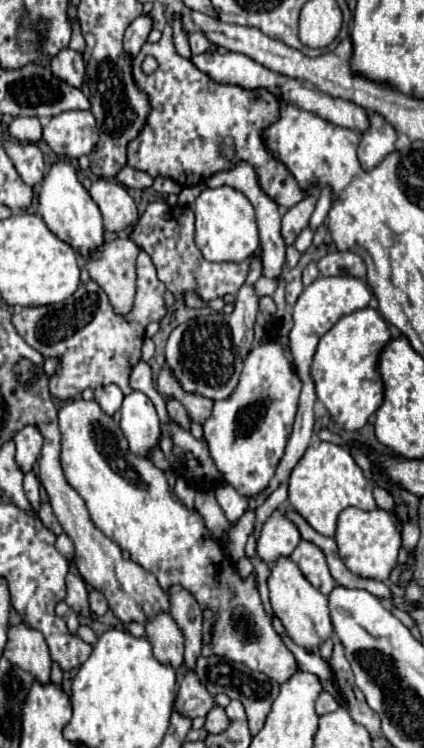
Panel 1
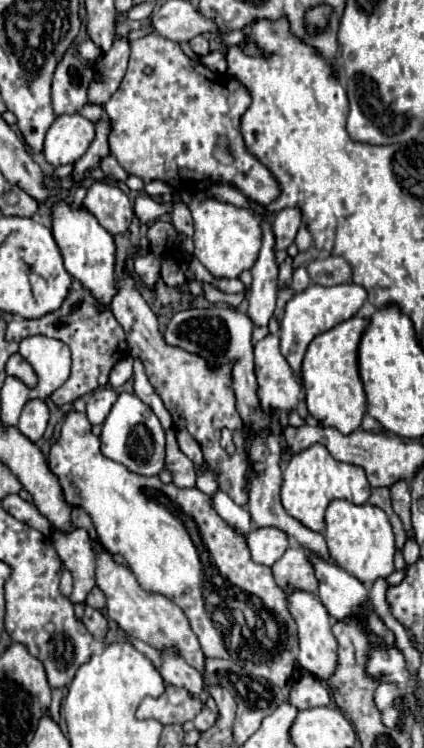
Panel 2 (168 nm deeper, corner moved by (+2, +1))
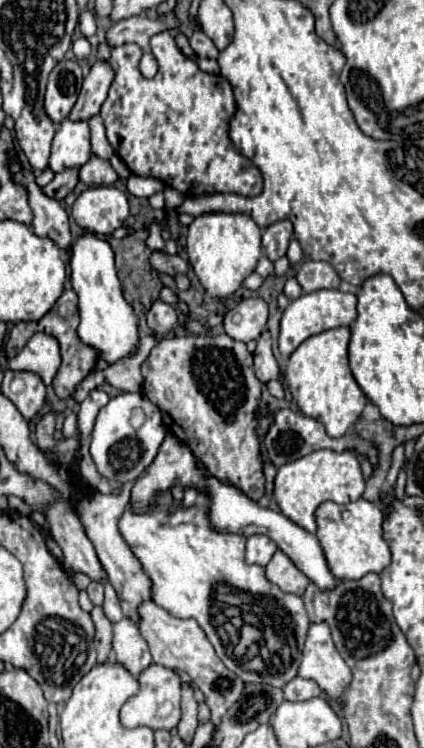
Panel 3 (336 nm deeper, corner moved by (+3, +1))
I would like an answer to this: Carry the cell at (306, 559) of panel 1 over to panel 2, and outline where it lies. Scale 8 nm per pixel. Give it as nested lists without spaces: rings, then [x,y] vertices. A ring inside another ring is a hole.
[[[291,546],[285,550],[281,560],[273,566],[273,578],[283,590],[303,590],[303,592],[317,592],[317,578],[313,564],[309,562],[309,554],[301,546]]]

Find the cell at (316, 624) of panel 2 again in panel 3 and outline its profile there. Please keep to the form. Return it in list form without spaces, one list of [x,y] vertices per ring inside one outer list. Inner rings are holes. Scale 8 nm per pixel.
[[[310,622],[308,634],[306,634],[306,644],[304,644],[304,652],[302,652],[302,662],[298,668],[298,676],[308,676],[310,680],[314,680],[330,698],[340,700],[344,688],[350,684],[350,668],[348,664],[342,660],[342,656],[338,654],[334,642],[332,642],[332,632],[330,626],[326,622]]]

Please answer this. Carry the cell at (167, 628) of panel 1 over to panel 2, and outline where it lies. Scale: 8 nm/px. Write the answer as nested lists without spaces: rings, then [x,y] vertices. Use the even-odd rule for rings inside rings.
[[[175,648],[163,652],[163,666],[161,666],[161,676],[167,676],[167,682],[173,686],[185,688],[189,694],[197,696],[203,690],[203,678],[201,674],[189,666]]]

